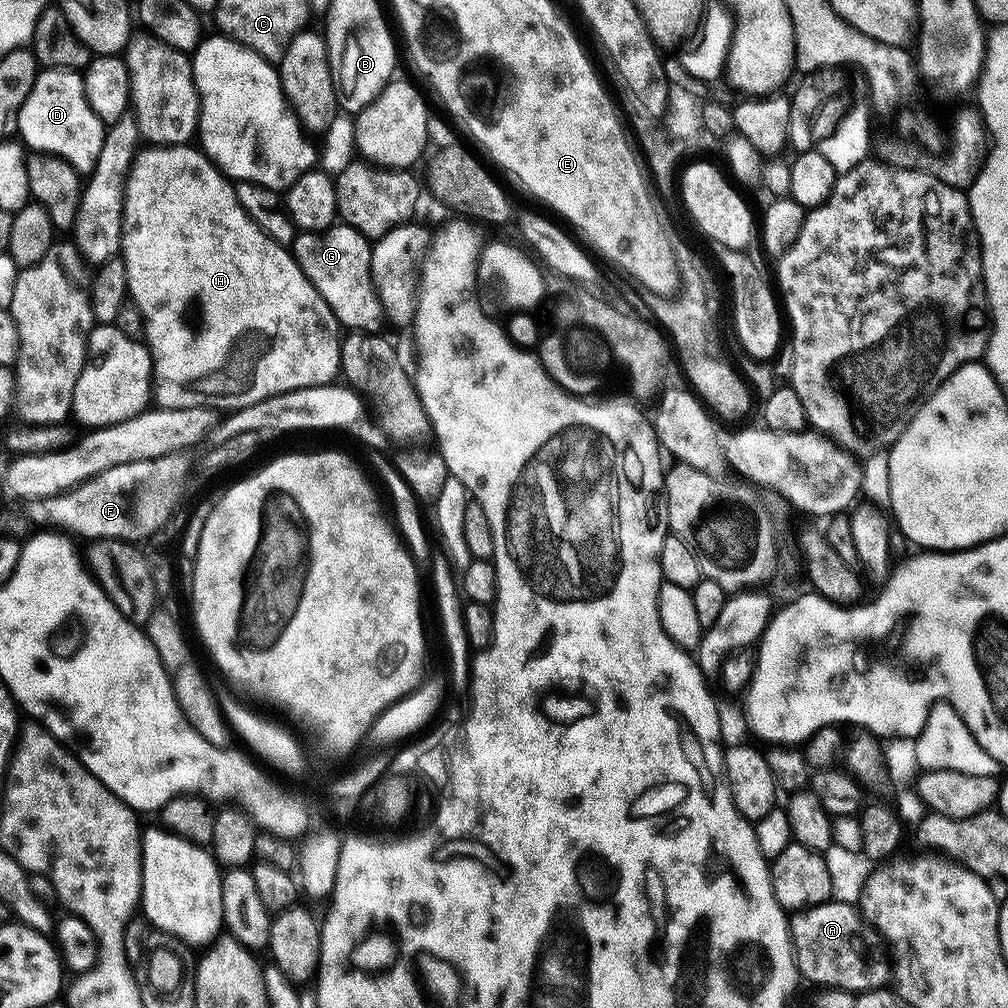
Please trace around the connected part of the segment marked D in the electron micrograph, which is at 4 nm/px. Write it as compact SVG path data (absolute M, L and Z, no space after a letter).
M44 68L37 71L36 81L22 102L16 127L19 139L32 152L49 152L61 156L74 170L87 174L94 170L98 154L102 150L106 125L90 110L84 93L84 77L70 68Z

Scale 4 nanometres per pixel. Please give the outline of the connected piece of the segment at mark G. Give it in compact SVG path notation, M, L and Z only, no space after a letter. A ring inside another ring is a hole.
M337 222L325 232L300 232L290 245L290 251L302 274L310 278L314 290L326 298L336 321L354 332L375 332L385 327L384 307L372 281L370 262L372 244L349 224Z

